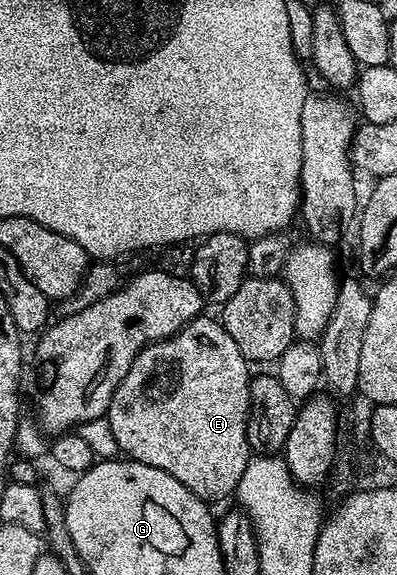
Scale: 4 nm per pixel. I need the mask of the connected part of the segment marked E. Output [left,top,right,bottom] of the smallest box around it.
[107,314,253,502]

